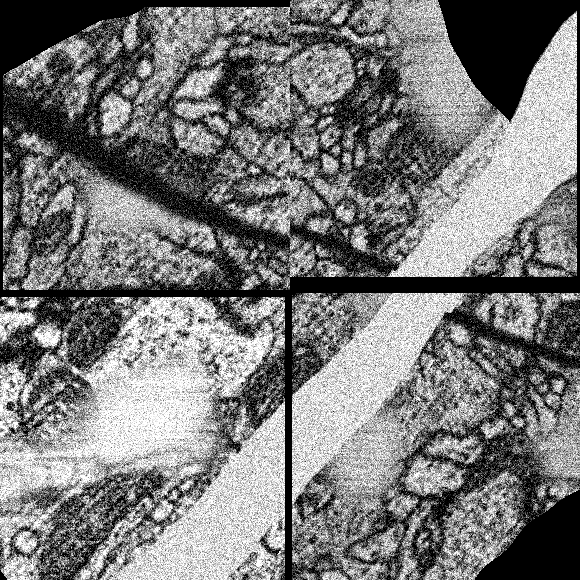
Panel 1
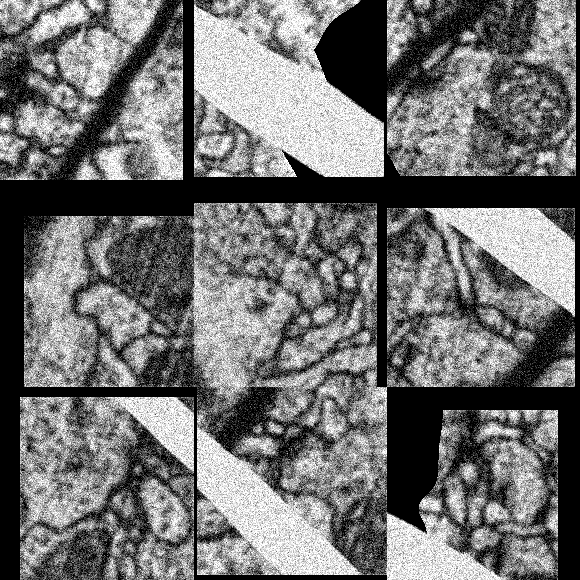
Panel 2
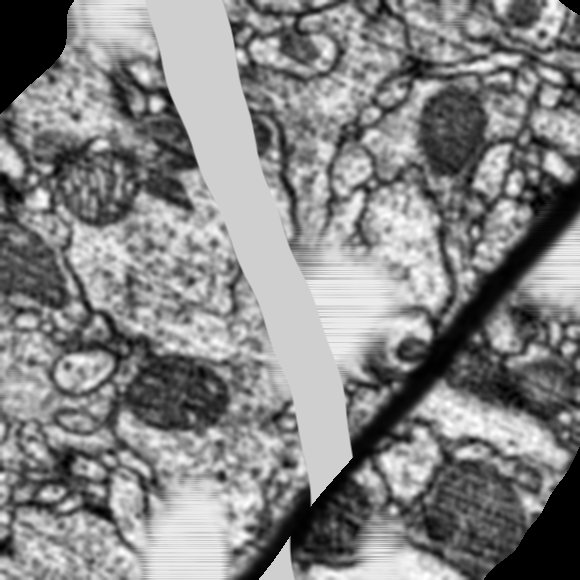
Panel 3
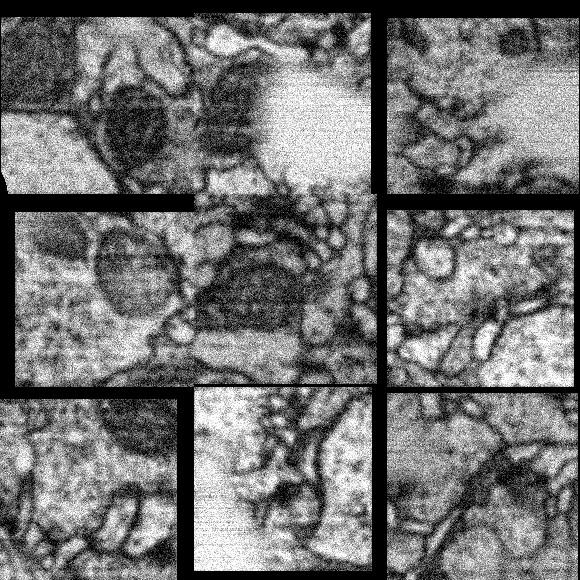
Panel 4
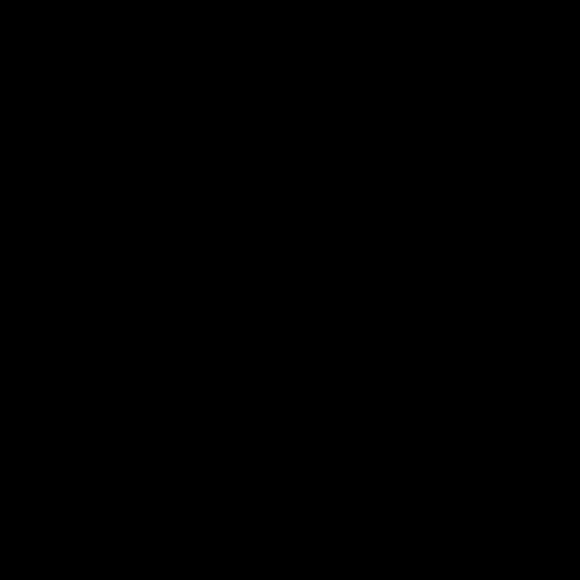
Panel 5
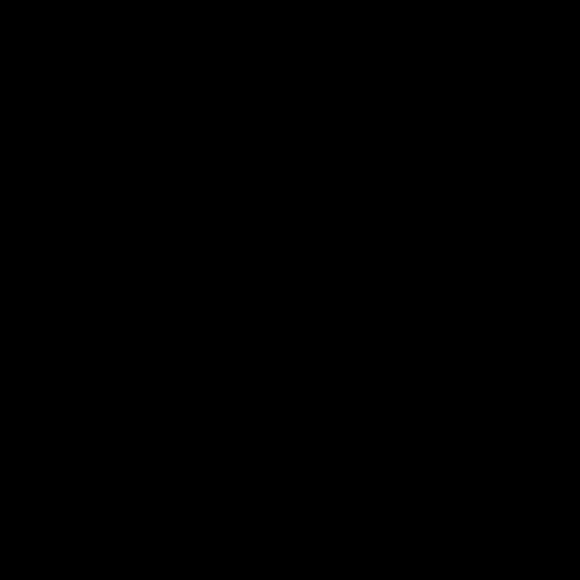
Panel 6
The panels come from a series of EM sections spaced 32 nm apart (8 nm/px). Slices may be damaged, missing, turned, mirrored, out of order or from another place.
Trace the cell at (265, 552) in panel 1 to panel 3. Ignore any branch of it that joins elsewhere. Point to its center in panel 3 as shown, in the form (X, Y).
(17, 366)

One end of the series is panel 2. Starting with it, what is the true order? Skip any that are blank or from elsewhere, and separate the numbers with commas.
2, 3, 1, 4

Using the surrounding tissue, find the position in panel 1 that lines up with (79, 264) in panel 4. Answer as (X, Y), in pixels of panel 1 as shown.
(94, 367)

